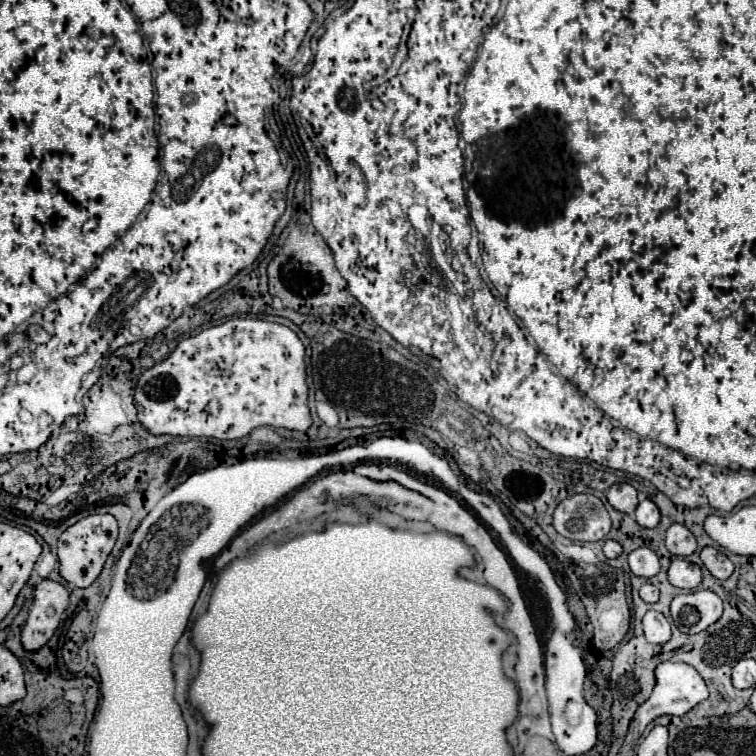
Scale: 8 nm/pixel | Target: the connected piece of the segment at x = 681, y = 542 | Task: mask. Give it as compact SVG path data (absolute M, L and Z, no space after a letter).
M674 523L666 531L666 549L676 557L688 557L696 551L696 539L688 527Z

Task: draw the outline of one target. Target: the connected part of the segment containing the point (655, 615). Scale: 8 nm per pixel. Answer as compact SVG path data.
M648 611L642 619L642 627L650 643L666 643L670 639L670 623L658 611Z

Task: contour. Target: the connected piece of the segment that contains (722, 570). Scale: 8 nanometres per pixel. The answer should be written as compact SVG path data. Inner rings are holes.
M704 547L700 559L716 579L728 579L734 573L734 563L714 547Z

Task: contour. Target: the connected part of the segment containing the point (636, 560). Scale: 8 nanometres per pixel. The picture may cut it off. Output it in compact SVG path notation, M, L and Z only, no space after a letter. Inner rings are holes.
M640 547L640 549L634 549L630 555L628 555L628 563L630 563L630 571L636 575L636 577L654 577L658 571L660 571L660 561L656 557L654 551L650 551L648 547Z

